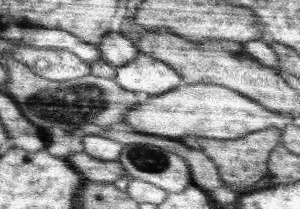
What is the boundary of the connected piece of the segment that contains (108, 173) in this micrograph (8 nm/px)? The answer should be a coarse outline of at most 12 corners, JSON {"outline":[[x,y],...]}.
{"outline":[[84,152],[67,156],[90,181],[112,184],[124,175],[118,160]]}

